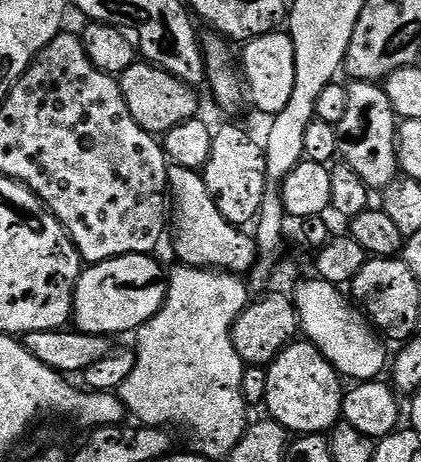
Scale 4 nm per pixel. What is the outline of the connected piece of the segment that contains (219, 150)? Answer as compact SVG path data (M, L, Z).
M227 124L213 135L213 146L209 150L207 165L201 173L209 194L217 208L229 223L236 226L247 226L258 217L265 197L266 188L266 154L264 145L254 140L243 128Z

